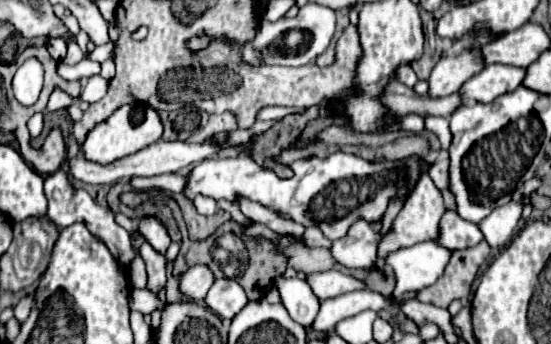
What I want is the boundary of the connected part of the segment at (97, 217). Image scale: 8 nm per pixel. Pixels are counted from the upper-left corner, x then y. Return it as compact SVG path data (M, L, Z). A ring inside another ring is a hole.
M62 169L46 177L44 193L46 193L46 199L48 199L48 217L50 217L58 227L68 227L68 225L72 225L72 223L76 223L76 221L86 223L86 227L90 227L90 231L94 231L94 235L98 235L98 239L102 239L102 243L106 243L106 247L110 247L110 253L114 255L114 259L118 259L118 263L126 263L126 271L128 271L128 267L130 267L130 263L134 261L136 253L134 253L134 249L132 249L128 231L116 223L114 213L112 213L108 207L96 205L94 199L92 199L84 189L72 187L68 175L66 175Z

